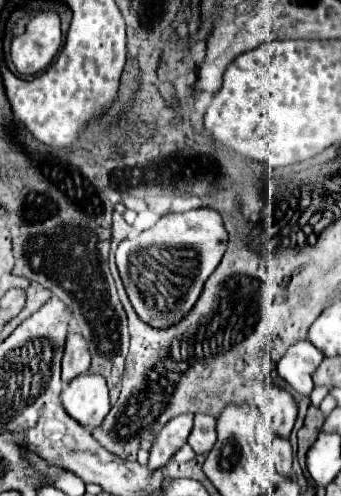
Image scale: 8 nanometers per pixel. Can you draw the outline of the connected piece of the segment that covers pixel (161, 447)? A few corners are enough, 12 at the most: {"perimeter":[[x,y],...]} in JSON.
{"perimeter":[[193,414],[169,420],[149,452],[147,468],[155,472],[187,444]]}

